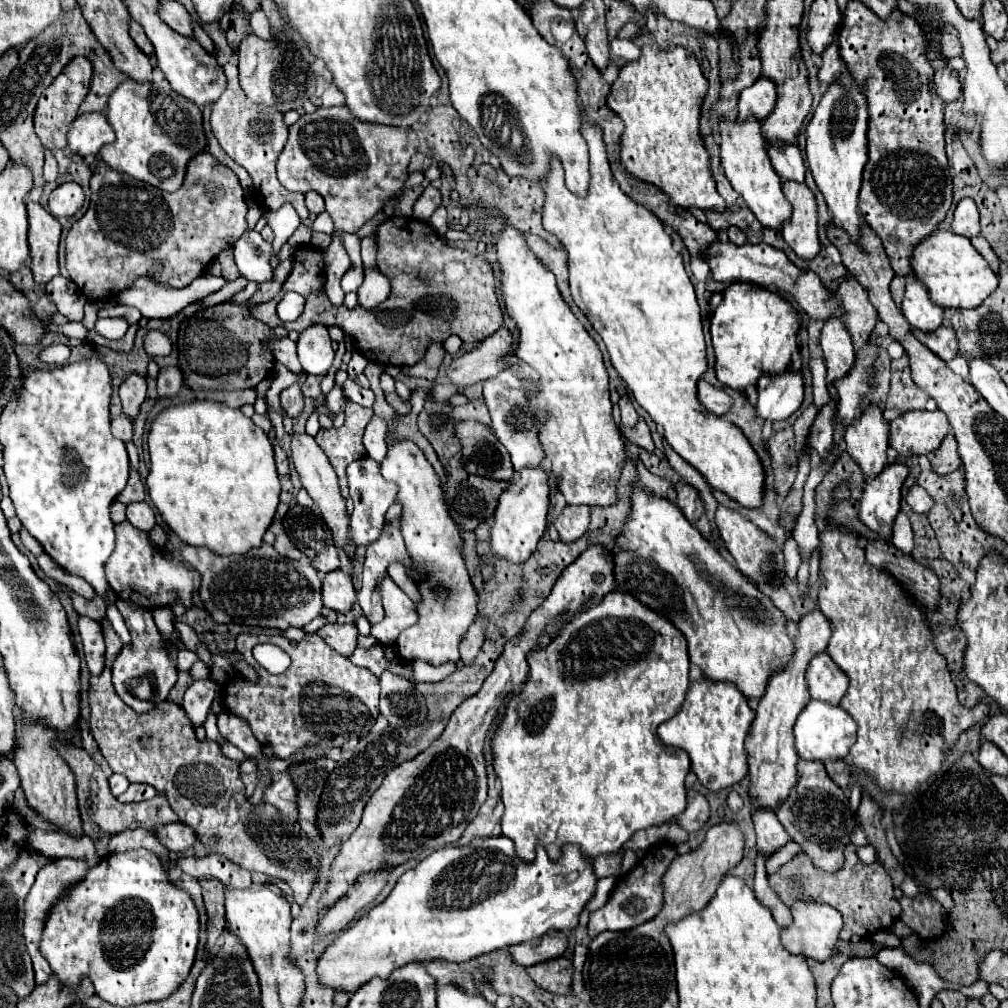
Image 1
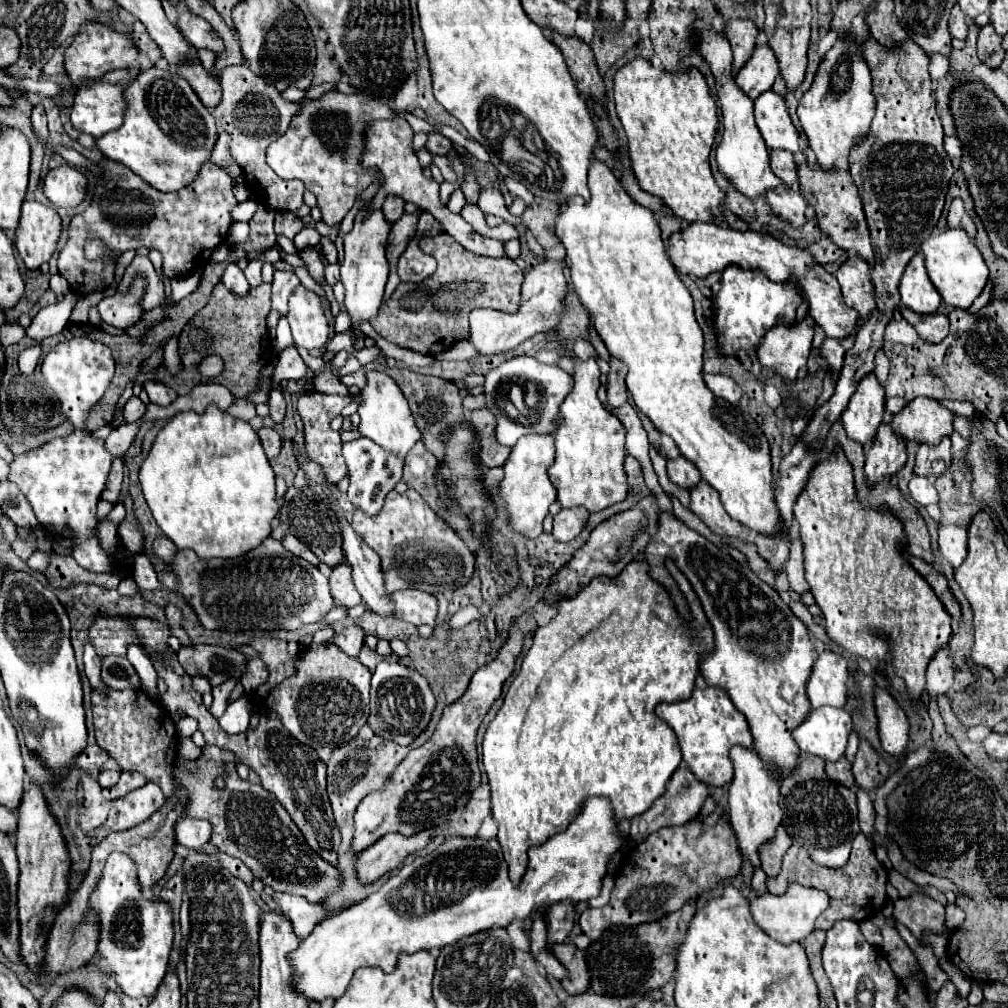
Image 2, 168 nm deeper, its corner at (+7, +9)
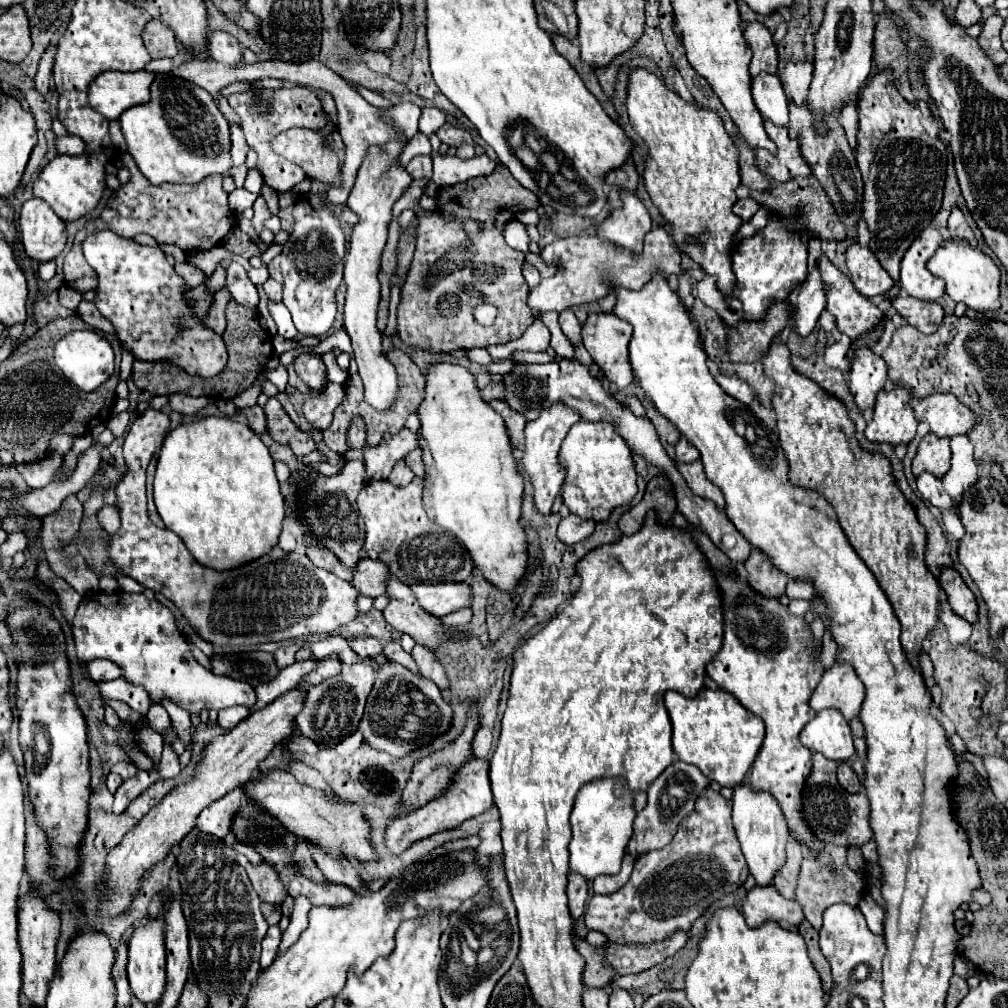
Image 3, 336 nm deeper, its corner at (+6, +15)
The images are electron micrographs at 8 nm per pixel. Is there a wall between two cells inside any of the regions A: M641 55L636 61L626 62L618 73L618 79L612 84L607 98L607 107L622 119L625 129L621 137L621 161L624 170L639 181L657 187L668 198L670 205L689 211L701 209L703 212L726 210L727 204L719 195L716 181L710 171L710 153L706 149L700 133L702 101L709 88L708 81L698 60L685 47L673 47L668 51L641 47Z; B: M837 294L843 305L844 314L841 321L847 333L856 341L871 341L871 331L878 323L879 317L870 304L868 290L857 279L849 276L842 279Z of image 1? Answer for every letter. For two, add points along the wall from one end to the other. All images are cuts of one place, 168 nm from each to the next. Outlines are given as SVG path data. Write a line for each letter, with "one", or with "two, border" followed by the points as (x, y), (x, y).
A: one
B: one

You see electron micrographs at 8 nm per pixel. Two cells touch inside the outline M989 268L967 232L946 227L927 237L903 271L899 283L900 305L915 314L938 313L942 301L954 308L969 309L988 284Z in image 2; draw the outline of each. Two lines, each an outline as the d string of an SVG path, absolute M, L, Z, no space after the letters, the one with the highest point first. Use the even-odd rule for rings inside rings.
M946 227L937 230L927 237L918 251L924 257L926 271L933 286L941 295L942 301L951 307L969 309L988 284L989 268L978 246L962 229Z
M917 251L903 271L899 283L900 305L915 314L938 313L941 295L929 278L923 255Z

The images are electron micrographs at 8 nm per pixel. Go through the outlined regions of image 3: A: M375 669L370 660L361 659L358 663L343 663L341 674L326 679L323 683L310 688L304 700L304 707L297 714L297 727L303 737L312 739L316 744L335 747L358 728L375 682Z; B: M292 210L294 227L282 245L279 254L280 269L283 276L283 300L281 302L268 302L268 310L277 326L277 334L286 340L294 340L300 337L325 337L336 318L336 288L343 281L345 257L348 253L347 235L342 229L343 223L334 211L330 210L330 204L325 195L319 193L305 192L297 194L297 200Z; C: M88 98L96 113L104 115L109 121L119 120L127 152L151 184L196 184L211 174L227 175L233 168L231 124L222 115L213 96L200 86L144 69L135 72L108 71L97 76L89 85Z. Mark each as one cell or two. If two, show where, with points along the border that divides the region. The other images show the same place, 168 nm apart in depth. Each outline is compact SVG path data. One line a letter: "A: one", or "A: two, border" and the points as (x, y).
A: one
B: two, border (282, 301), (291, 318), (299, 335)
C: two, border (162, 76), (158, 77), (151, 84), (150, 98), (145, 103), (129, 107), (119, 119)

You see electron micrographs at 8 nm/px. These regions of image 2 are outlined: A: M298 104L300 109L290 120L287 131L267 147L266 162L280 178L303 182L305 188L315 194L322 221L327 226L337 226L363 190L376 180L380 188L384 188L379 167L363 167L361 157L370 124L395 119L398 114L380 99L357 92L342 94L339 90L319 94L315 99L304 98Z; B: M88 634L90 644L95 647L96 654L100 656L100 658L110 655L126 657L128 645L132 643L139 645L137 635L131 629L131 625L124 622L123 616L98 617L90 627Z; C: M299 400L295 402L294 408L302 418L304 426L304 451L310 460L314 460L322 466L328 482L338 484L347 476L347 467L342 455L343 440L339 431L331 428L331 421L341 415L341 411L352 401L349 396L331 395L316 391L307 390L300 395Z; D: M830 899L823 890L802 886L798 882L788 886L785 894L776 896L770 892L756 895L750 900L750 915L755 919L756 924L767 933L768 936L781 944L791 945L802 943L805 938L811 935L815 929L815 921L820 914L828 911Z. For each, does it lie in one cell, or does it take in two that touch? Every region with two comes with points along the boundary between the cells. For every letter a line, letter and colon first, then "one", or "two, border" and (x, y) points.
A: one
B: one
C: one
D: one

